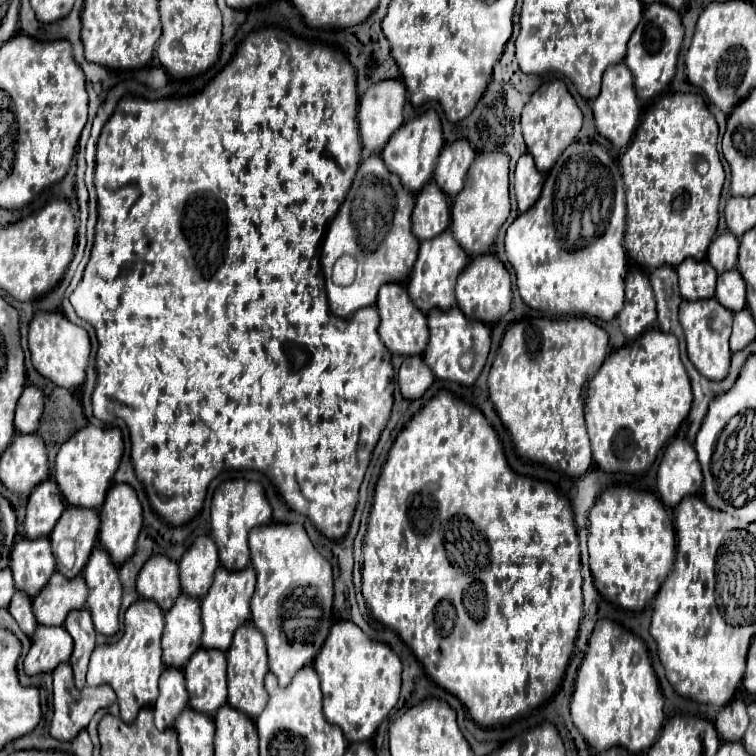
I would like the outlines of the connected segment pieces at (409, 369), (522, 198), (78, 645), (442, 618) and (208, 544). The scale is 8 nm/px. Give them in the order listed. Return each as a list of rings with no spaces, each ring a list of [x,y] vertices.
[[[420,355],[404,359],[398,373],[398,387],[404,399],[408,401],[420,399],[426,393],[426,389],[432,385],[432,381],[434,381],[434,375],[432,371],[428,371]]]
[[[524,153],[514,169],[514,191],[516,191],[516,203],[518,203],[518,211],[524,213],[528,211],[540,197],[542,185],[544,185],[544,177],[542,173],[534,167],[534,159],[532,155]]]
[[[74,611],[72,615],[68,615],[64,629],[70,633],[70,637],[74,639],[74,653],[70,657],[70,667],[74,671],[74,679],[76,679],[76,687],[82,689],[86,685],[86,667],[88,667],[88,659],[96,647],[96,631],[92,625],[92,617],[90,613],[84,611]]]
[[[452,393],[436,395],[398,435],[388,459],[382,467],[380,479],[374,489],[374,505],[368,519],[368,531],[364,537],[364,565],[362,565],[362,593],[372,615],[394,629],[402,641],[412,649],[414,657],[422,663],[426,675],[442,689],[458,697],[468,709],[470,719],[480,727],[504,725],[516,721],[524,713],[540,707],[560,687],[582,621],[582,571],[580,571],[580,547],[574,527],[574,515],[568,499],[558,495],[550,483],[540,483],[528,477],[516,475],[504,457],[502,445],[482,415],[480,409],[458,401]]]
[[[202,535],[194,541],[194,545],[184,553],[184,559],[180,559],[180,583],[182,593],[194,599],[202,599],[214,579],[216,567],[220,567],[216,545],[212,543],[212,537]]]

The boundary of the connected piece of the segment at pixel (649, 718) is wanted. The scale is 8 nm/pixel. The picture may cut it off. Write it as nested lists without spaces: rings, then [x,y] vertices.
[[[608,619],[598,621],[578,669],[570,703],[572,721],[586,743],[596,753],[604,753],[612,747],[624,747],[630,753],[644,753],[660,735],[664,723],[662,705],[664,699],[644,643]]]

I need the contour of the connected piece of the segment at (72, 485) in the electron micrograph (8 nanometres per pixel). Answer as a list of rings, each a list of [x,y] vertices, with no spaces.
[[[86,425],[66,443],[62,443],[56,455],[54,481],[58,483],[64,501],[72,507],[100,509],[106,499],[106,491],[114,481],[114,473],[120,465],[122,453],[124,453],[124,441],[118,427],[100,429],[94,425]]]

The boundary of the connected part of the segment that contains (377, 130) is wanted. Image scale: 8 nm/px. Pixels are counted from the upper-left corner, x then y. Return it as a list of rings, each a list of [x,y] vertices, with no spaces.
[[[400,79],[394,81],[384,81],[384,83],[376,83],[376,87],[368,89],[362,97],[360,97],[360,105],[358,105],[358,123],[360,123],[360,139],[364,145],[364,151],[368,155],[378,155],[384,147],[384,143],[388,143],[388,139],[392,137],[394,131],[400,129],[400,125],[404,123],[404,109],[406,103],[406,87]]]

